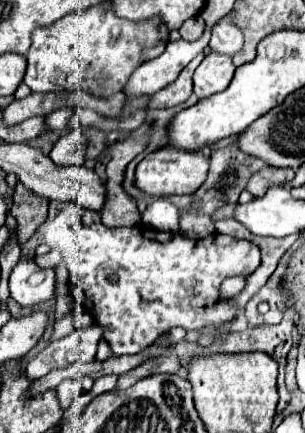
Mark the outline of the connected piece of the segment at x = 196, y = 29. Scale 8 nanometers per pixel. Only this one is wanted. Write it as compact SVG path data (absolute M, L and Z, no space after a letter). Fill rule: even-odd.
M196 16L196 18L190 18L182 28L180 28L180 36L184 40L196 40L200 38L204 32L204 20L202 16Z

